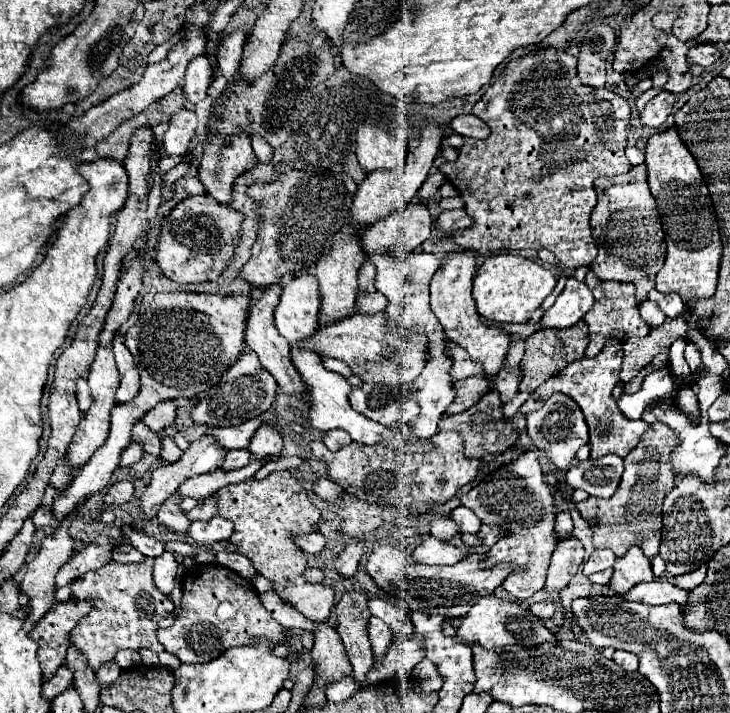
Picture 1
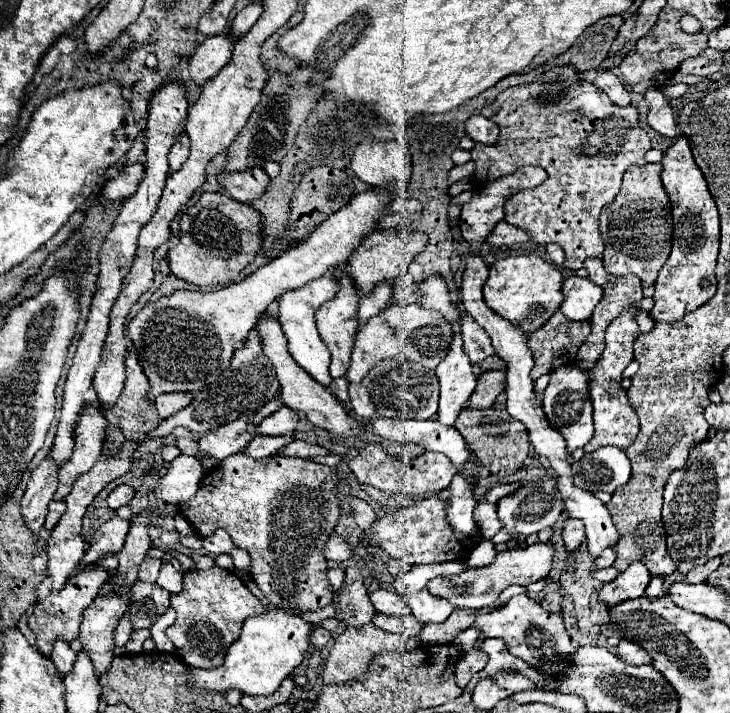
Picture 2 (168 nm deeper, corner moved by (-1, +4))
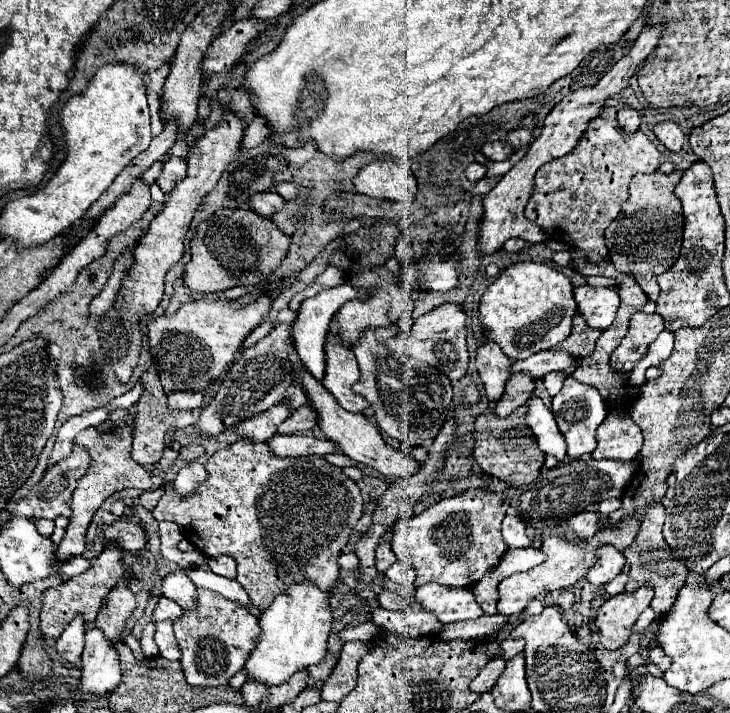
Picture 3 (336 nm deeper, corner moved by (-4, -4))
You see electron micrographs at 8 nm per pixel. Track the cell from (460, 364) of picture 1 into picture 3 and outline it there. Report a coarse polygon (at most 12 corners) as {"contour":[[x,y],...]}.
{"contour":[[562,350],[516,360],[512,372],[544,378],[548,372],[574,372],[576,358]]}

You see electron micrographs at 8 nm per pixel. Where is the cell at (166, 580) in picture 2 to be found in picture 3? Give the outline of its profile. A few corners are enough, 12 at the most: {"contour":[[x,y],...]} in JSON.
{"contour":[[184,570],[162,580],[162,596],[190,610],[198,604],[196,584]]}

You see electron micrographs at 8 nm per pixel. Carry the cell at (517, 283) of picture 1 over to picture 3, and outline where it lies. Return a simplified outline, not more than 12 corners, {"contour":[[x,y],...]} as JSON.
{"contour":[[520,262],[486,288],[488,340],[524,360],[566,340],[568,276]]}

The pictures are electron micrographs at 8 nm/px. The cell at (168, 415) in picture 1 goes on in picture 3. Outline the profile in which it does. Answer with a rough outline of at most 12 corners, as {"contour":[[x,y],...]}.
{"contour":[[170,392],[172,410],[194,410],[202,392]]}

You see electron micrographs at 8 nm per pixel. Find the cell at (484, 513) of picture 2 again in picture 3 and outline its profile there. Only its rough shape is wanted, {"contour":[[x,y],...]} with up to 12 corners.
{"contour":[[516,508],[502,522],[502,536],[510,548],[528,548],[532,538]]}

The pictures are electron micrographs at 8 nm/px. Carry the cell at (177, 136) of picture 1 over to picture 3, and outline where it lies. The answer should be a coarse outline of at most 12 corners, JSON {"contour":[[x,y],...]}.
{"contour":[[170,156],[156,184],[164,194],[186,176],[186,162]]}

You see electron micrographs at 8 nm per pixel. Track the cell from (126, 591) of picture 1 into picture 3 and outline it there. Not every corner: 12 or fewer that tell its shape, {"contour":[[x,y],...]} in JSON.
{"contour":[[160,598],[154,610],[154,620],[176,620],[182,616],[182,608]]}

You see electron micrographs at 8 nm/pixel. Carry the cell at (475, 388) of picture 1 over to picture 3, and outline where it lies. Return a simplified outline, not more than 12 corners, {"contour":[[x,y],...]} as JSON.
{"contour":[[528,372],[512,374],[494,412],[502,418],[536,390],[536,378]]}

